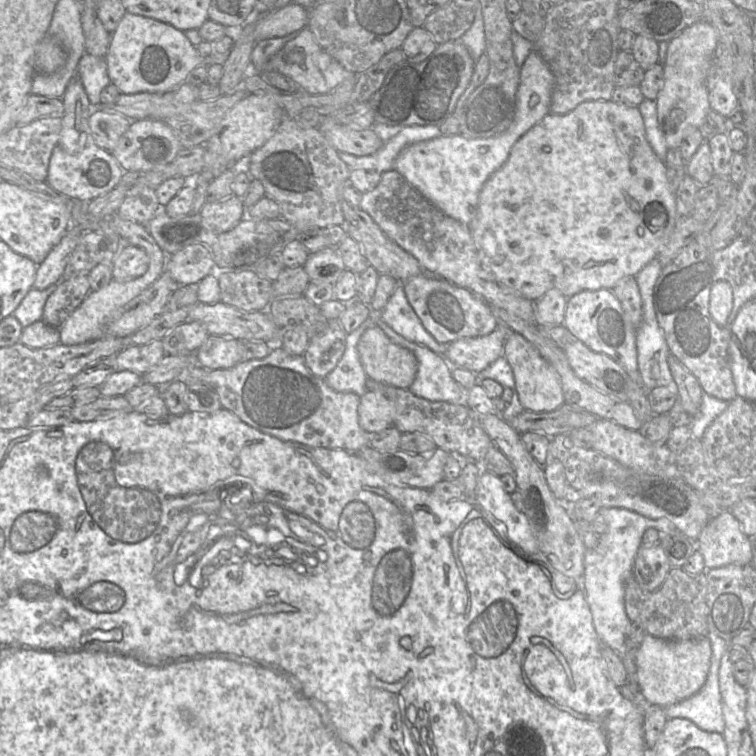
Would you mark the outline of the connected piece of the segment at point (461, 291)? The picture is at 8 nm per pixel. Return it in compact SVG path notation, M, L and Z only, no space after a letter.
M431 274L415 276L401 284L423 327L439 343L449 344L461 338L484 336L498 326L490 305L466 288Z

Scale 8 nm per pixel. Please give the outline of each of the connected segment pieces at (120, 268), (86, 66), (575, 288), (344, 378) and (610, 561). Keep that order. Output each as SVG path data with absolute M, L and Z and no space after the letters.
M126 244L112 262L113 280L127 282L143 276L149 268L149 257L139 247Z
M84 53L79 60L76 76L80 79L90 104L99 105L101 91L110 84L105 59Z
M589 100L565 114L549 112L516 141L504 165L484 183L475 216L468 226L482 266L493 273L499 282L522 297L536 301L554 288L559 289L567 298L583 290L612 290L620 280L635 276L657 257L661 246L673 232L678 216L678 198L669 187L665 162L657 157L646 139L645 126L638 107L612 100Z
M371 310L371 317L369 317L363 324L361 324L356 330L351 332L346 337L346 348L343 356L337 363L336 367L324 378L329 387L338 392L351 392L358 396L364 395L367 389L368 376L362 366L360 355L358 352L358 342L362 334L368 329L375 326L374 314Z
M602 507L599 514L608 525L607 531L601 534L594 548L586 549L584 558L584 574L578 579L578 586L583 591L590 608L593 625L602 645L611 648L620 657L624 657L628 636L628 628L632 623L625 611L625 584L632 576L632 569L642 535L648 528L659 532L677 532L677 527L667 518L652 519L640 517L637 512L625 508L608 509Z

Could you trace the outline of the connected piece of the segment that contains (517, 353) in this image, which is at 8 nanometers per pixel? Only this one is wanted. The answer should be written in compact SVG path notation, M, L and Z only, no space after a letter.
M508 330L503 356L512 368L518 398L524 411L548 412L557 409L565 402L560 375L541 356L538 349L522 335Z

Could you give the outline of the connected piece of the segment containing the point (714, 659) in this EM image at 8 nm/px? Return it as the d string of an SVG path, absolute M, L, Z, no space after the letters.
M708 633L712 647L711 666L703 687L694 695L664 708L668 718L686 718L700 729L722 734L725 721L722 712L722 701L719 687L719 667L721 658L730 648L728 640Z

